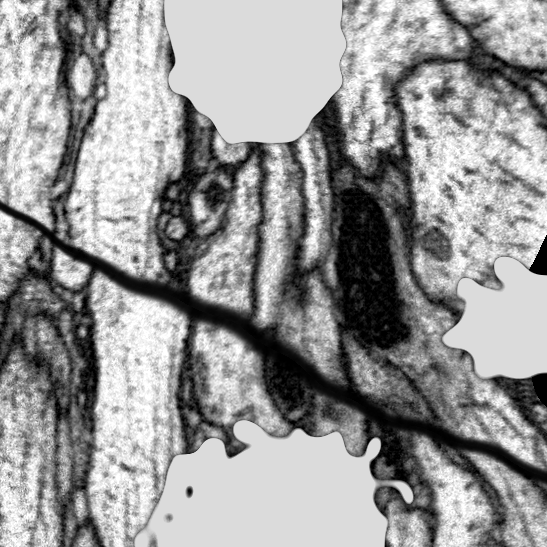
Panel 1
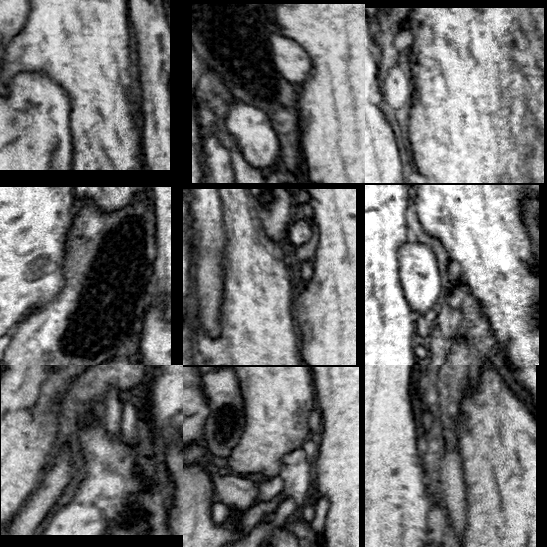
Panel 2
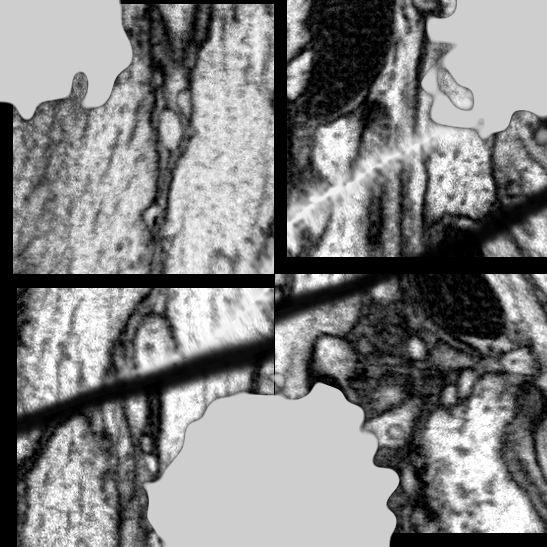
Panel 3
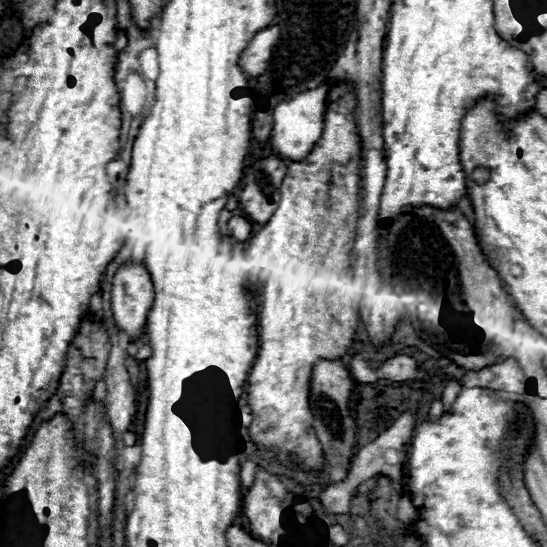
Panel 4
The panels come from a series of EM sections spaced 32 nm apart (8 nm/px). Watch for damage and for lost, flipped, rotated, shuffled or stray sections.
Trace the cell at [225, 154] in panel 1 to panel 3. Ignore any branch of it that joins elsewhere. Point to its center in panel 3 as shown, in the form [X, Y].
[337, 144]

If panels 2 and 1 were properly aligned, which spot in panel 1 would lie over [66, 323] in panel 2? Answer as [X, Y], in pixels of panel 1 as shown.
[408, 311]

